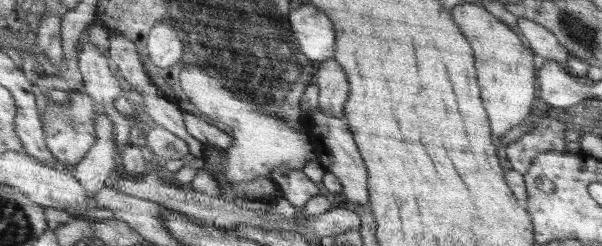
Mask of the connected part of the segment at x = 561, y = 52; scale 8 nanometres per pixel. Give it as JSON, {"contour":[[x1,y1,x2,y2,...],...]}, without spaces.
{"contour":[[518,17,517,23,520,33,526,37,527,45,530,45,532,51,539,55,542,61,554,60,565,64,572,57,568,49,563,47,557,38,539,23,524,19,524,17]]}

